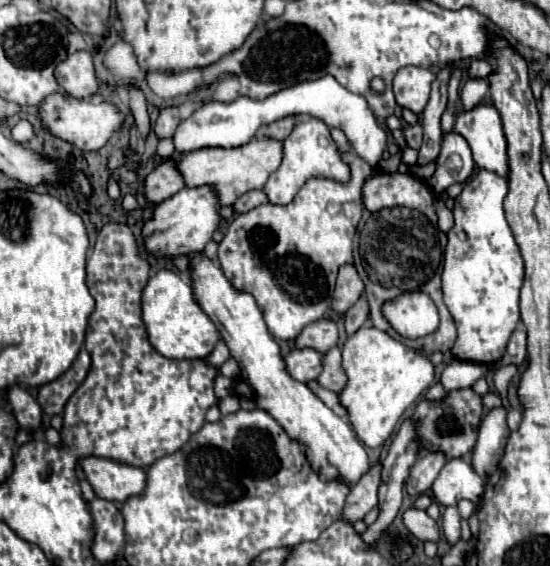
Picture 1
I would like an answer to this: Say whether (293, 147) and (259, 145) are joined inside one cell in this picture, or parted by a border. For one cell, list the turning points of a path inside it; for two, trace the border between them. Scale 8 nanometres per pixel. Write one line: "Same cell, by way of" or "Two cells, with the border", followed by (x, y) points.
Two cells, with the border (264, 189), (266, 182), (268, 182), (268, 178), (273, 173), (276, 173), (276, 170), (280, 167), (280, 164), (282, 163), (284, 157), (283, 141)

